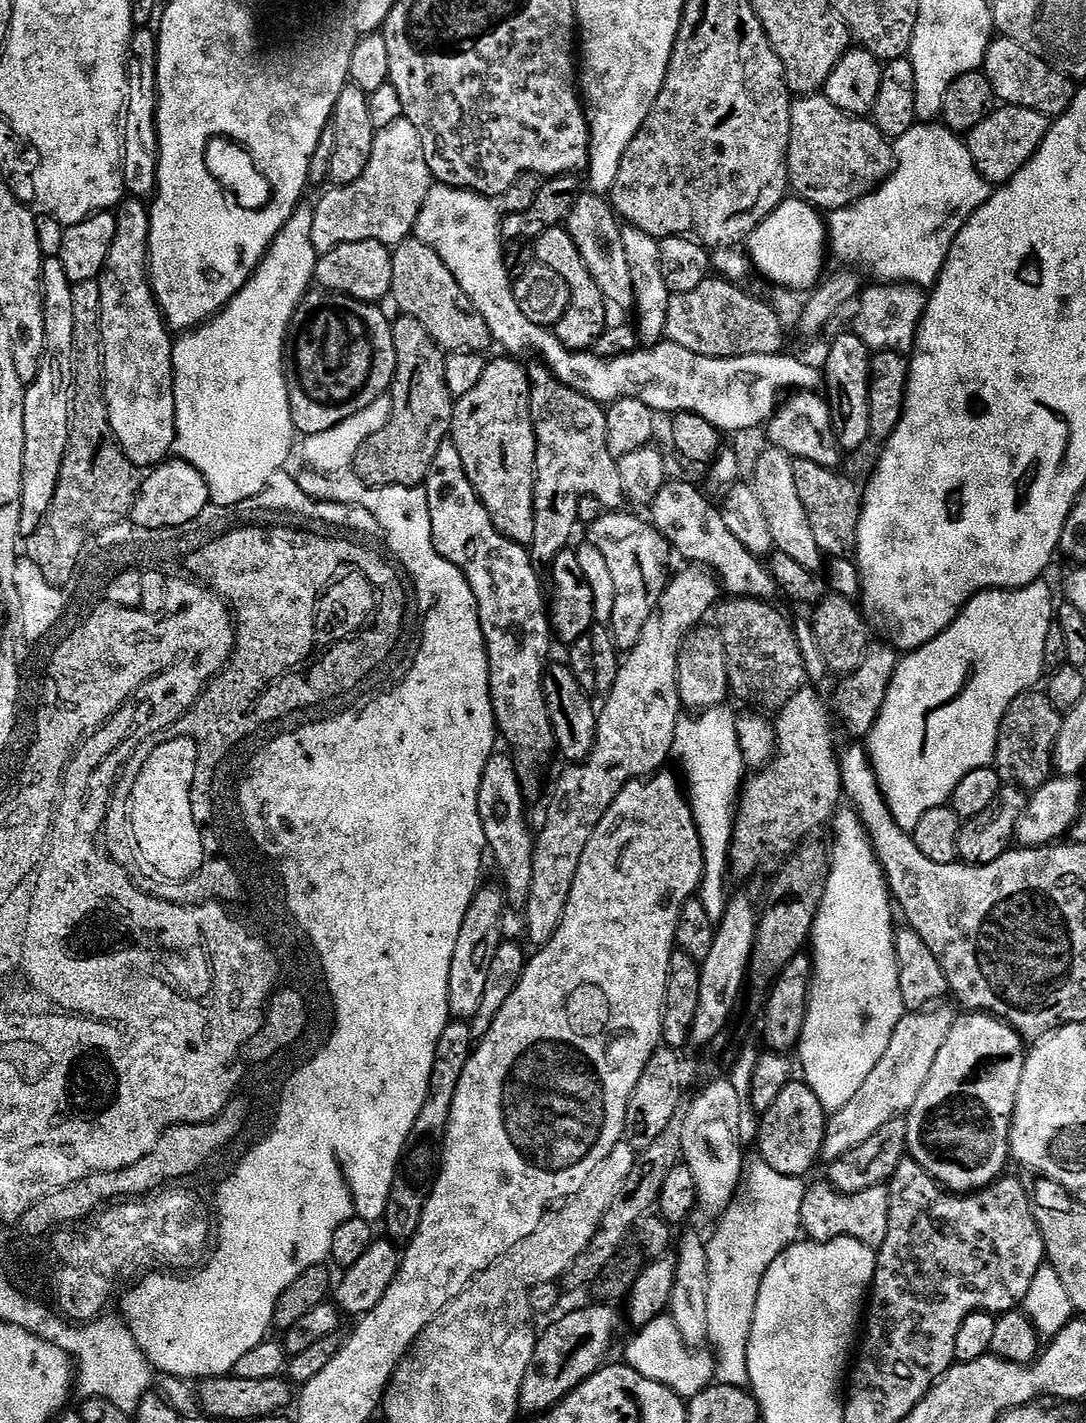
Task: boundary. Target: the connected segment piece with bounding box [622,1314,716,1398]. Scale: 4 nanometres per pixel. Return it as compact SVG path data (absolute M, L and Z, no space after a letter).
M665 1314L654 1318L654 1322L639 1329L635 1335L636 1337L629 1342L622 1360L628 1367L638 1370L642 1378L662 1382L662 1386L674 1390L679 1396L685 1398L697 1396L703 1388L713 1383L716 1375L716 1361L713 1353L682 1346L678 1327L675 1326L670 1315Z

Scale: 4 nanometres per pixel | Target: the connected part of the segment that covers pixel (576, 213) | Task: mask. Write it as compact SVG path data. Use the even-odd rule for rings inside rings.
M591 190L581 191L570 210L566 227L570 238L574 238L574 244L578 246L578 252L582 254L582 262L586 262L590 274L594 274L594 282L598 282L598 290L602 290L609 305L613 309L634 309L634 285L633 279L630 278L629 263L626 262L625 247L622 244L622 221L611 203Z

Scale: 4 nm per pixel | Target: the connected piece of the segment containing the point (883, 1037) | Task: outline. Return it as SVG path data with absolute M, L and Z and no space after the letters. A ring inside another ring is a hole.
M847 810L837 811L834 819L831 821L830 829L836 835L836 841L830 844L830 874L826 884L826 894L822 894L822 906L818 908L818 914L814 918L814 926L812 927L812 935L810 937L810 955L812 958L812 993L808 999L808 1013L806 1014L806 1026L804 1033L798 1045L798 1053L800 1052L800 1060L798 1056L798 1068L804 1071L802 1076L803 1083L810 1086L810 1090L814 1090L814 1094L818 1094L818 1102L822 1102L825 1113L831 1114L842 1110L842 1106L846 1106L846 1102L850 1102L850 1098L854 1098L854 1094L858 1094L858 1090L862 1090L862 1086L866 1086L866 1078L870 1078L870 1073L874 1071L874 1066L878 1066L882 1054L886 1054L886 1046L890 1046L890 1038L894 1038L894 1026L898 1026L900 1019L906 1015L906 1009L902 1002L902 990L900 989L900 967L898 966L898 958L896 957L896 934L897 925L892 925L892 912L894 913L894 901L891 892L888 890L888 880L884 876L884 870L880 865L880 860L876 857L876 852L872 848L872 840L864 831L864 825L860 822L860 817L855 811Z

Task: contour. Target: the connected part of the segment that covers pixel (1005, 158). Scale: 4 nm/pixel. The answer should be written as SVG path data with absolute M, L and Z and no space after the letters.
M997 107L974 130L967 133L966 143L970 150L970 158L974 158L974 166L982 173L985 180L993 186L1007 184L1010 178L1018 174L1032 160L1032 155L1040 150L1040 143L1048 137L1049 117L1038 114L1034 110Z

